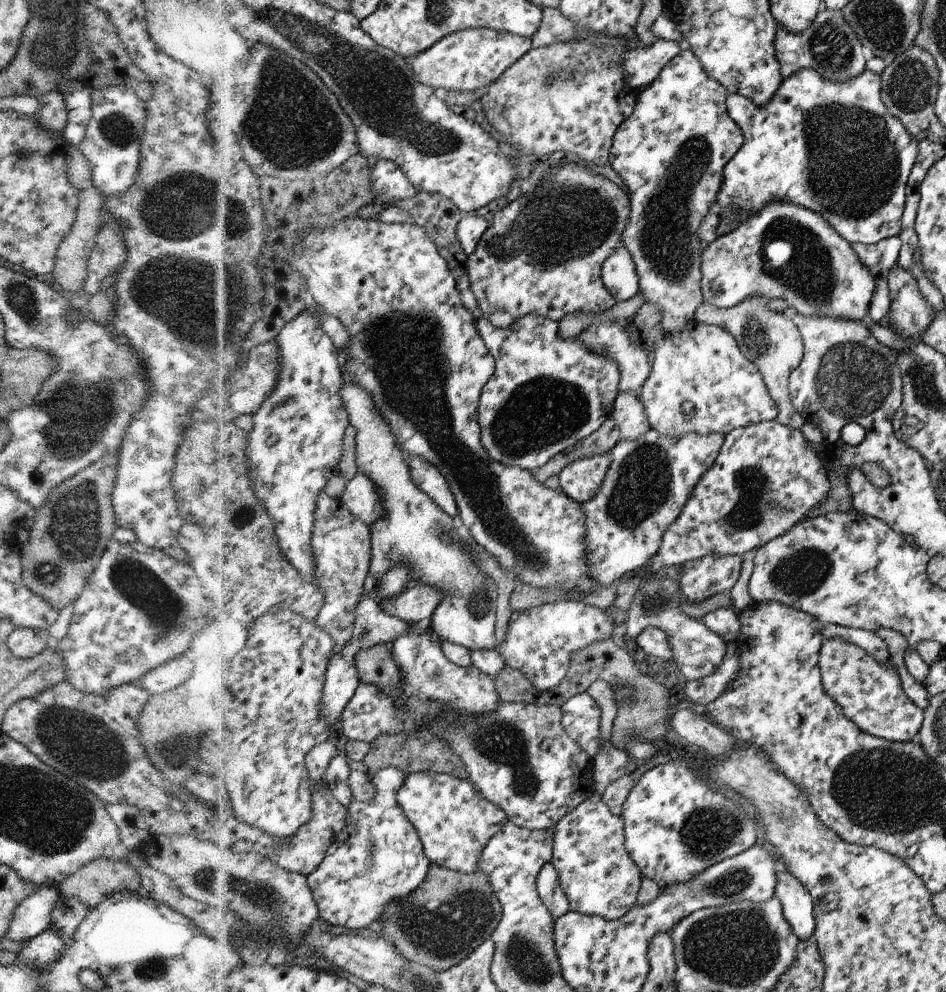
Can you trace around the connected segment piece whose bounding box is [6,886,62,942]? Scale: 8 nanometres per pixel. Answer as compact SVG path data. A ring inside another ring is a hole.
M45 886L22 900L14 910L6 938L12 942L27 942L48 929L61 891L62 888Z

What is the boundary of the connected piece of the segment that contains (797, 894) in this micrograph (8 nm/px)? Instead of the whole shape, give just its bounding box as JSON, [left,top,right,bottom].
[775,870,815,940]

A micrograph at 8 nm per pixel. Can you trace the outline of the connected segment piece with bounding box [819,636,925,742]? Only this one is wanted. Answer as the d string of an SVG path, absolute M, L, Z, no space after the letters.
M836 636L823 641L819 668L828 696L833 697L847 717L864 732L896 742L911 741L919 734L925 712L906 696L892 663L884 666L867 650Z

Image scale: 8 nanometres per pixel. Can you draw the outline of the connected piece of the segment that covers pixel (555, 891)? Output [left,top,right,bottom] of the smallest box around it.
[540,863,571,920]

